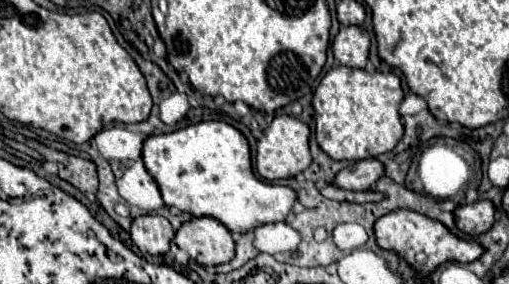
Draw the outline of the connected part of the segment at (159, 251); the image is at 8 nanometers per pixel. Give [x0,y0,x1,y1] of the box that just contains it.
[130,216,174,256]

